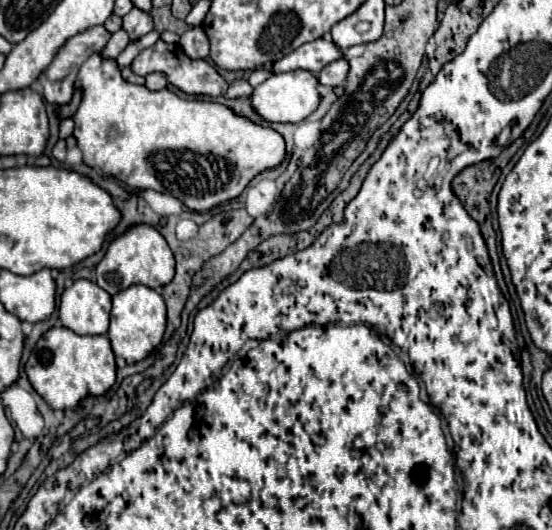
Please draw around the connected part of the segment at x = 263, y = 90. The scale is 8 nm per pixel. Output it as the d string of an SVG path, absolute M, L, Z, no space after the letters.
M295 70L285 74L273 74L263 84L259 84L251 94L251 108L265 122L301 122L319 106L317 78L307 70Z

